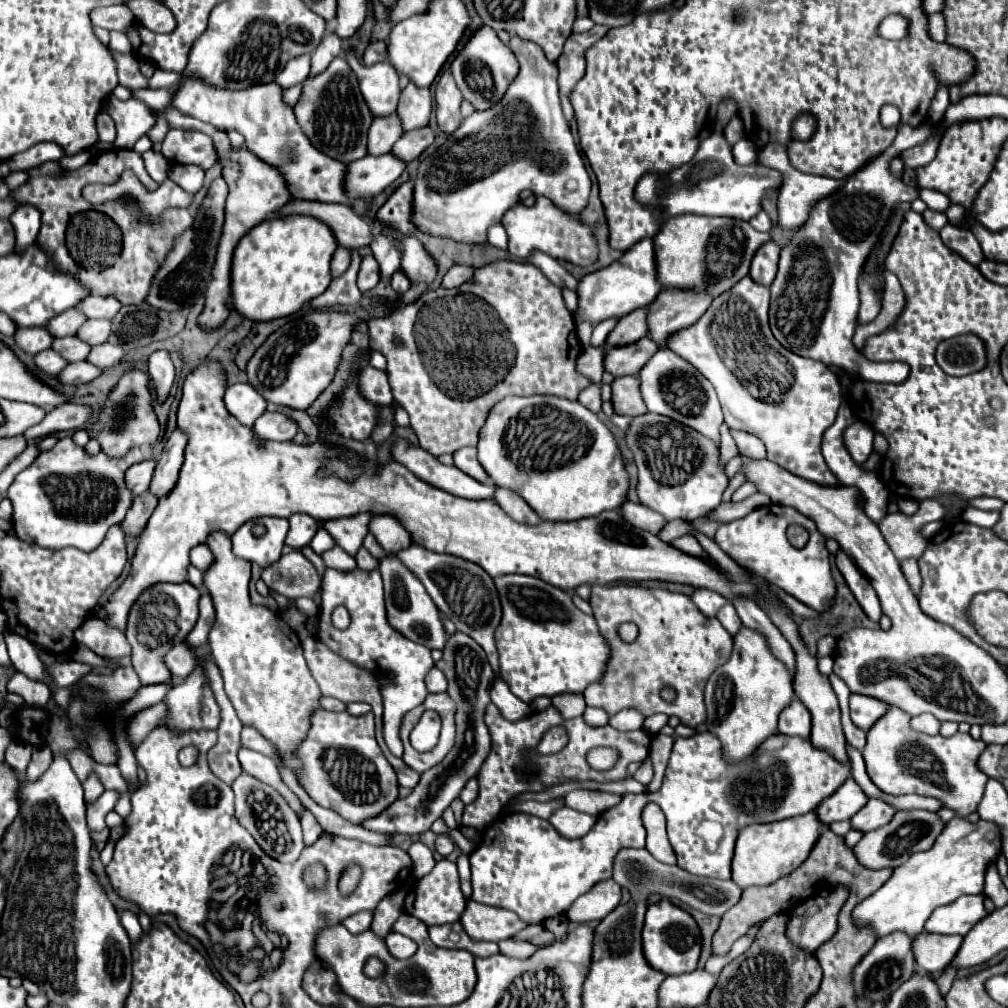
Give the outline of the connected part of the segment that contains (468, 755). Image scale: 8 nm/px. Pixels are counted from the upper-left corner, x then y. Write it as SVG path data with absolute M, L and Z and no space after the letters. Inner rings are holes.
M456 633L448 639L444 647L444 657L436 663L436 667L446 675L448 679L448 695L456 701L458 713L456 713L456 745L446 755L442 763L422 773L420 783L412 789L412 793L406 799L394 801L382 815L368 819L364 823L366 829L378 831L378 833L406 833L406 835L420 835L426 833L436 819L442 817L442 811L460 795L462 787L470 777L474 777L480 769L480 763L490 755L492 751L492 739L484 725L484 707L490 703L490 689L494 681L494 671L486 659L484 649L468 635Z

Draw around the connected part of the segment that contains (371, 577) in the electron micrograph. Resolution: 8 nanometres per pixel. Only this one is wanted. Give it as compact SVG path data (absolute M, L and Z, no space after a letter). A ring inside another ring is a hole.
M326 569L322 585L324 585L324 593L322 593L322 607L318 615L316 639L328 645L338 655L342 655L344 659L356 663L358 667L372 671L378 677L382 697L384 697L384 739L386 739L388 749L396 757L402 757L404 753L404 747L400 741L402 717L414 707L422 705L428 695L424 677L434 667L430 649L406 639L402 633L390 627L386 619L386 609L384 609L384 591L382 591L380 571L354 569L354 571L342 573L342 571ZM338 605L344 605L350 613L350 625L344 631L336 629L330 619L332 611Z

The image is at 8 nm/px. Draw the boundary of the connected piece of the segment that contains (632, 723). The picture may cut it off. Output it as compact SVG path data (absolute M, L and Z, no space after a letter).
M626 709L626 711L618 711L618 715L610 717L610 725L618 731L636 731L642 727L644 723L644 715L640 711L634 709Z

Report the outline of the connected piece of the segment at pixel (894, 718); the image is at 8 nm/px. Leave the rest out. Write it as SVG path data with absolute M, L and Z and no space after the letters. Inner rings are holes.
M888 707L882 721L878 721L878 727L870 727L868 743L862 749L862 755L872 783L888 795L918 793L936 797L944 803L944 807L954 809L958 817L974 813L988 781L978 767L978 759L986 749L986 743L964 733L956 733L952 737L926 735L914 731L910 727L910 719L912 717L900 707Z

